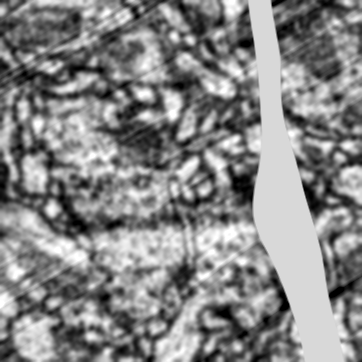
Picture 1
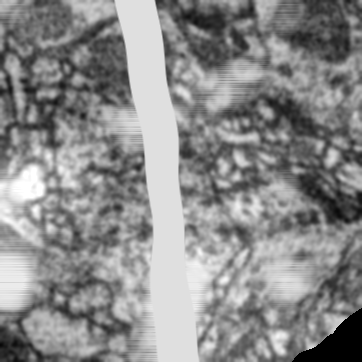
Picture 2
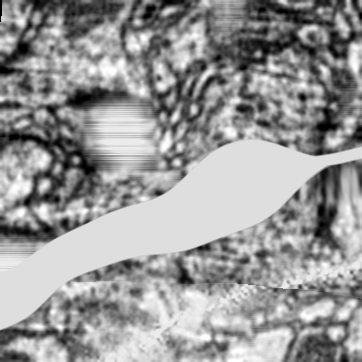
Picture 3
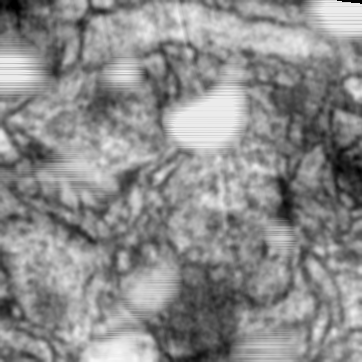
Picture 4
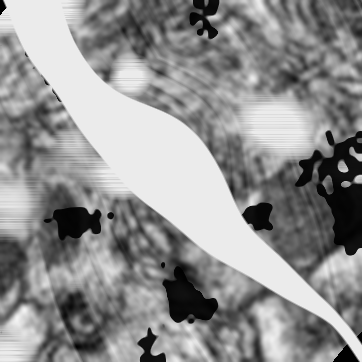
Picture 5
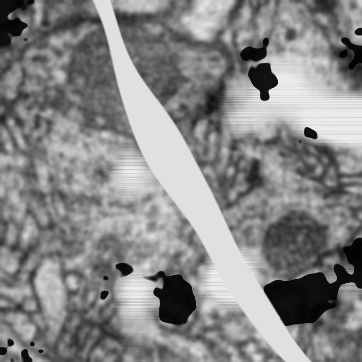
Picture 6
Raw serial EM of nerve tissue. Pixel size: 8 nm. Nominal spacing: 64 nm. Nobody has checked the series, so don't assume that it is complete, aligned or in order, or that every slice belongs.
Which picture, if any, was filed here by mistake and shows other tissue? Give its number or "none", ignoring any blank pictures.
none

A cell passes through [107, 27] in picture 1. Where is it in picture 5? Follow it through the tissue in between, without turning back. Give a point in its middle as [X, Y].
[347, 262]

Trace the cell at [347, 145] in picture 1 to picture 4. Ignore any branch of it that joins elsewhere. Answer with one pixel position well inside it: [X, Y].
[26, 184]

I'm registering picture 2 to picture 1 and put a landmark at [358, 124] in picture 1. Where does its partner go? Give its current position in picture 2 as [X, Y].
[350, 120]

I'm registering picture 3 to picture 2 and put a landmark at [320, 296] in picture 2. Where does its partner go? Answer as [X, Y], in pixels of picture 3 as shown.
[58, 315]

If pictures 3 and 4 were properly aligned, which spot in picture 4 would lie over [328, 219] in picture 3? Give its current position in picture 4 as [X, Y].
[288, 188]

